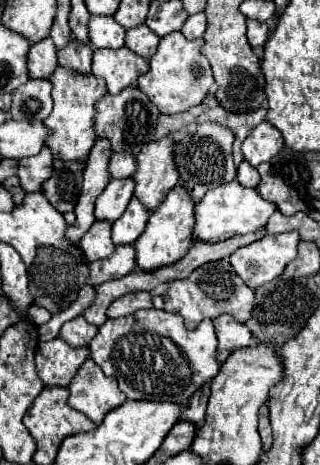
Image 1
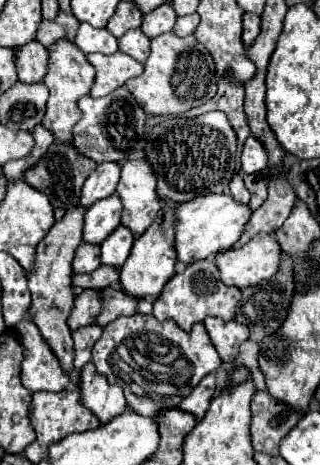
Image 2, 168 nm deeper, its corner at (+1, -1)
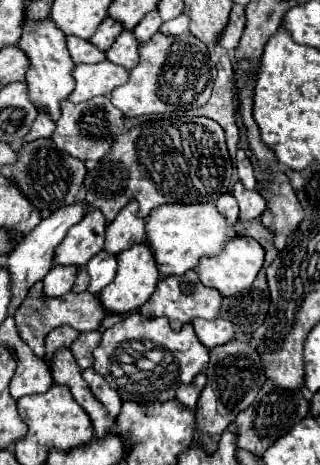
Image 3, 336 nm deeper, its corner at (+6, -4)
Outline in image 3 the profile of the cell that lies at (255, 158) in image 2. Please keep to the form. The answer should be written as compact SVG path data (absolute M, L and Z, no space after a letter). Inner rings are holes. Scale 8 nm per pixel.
M238 151L238 157L236 157L236 165L238 165L238 177L242 181L242 185L246 189L254 189L256 187L256 179L254 179L254 171L252 171L252 163L248 163L244 151Z

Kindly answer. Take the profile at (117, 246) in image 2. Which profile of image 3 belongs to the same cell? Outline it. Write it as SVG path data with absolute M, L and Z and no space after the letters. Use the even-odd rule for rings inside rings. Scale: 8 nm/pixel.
M102 251L100 255L96 255L96 259L90 259L86 269L88 269L88 275L90 275L90 285L88 285L86 291L92 293L92 295L98 295L102 291L102 287L106 287L114 279L116 257Z

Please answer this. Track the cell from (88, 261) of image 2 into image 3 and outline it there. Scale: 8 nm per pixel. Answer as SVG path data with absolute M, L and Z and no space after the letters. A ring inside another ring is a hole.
M52 267L44 277L44 293L50 297L60 297L68 293L76 279L76 267Z

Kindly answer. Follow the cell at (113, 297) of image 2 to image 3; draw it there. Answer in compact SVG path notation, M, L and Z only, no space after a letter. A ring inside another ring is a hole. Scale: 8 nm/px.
M36 283L36 287L32 287L32 291L28 293L28 299L22 303L20 311L16 311L14 319L16 319L16 327L18 333L22 337L22 341L34 351L36 357L44 355L44 337L62 325L70 325L76 331L92 331L100 327L100 321L104 319L104 309L98 301L96 295L88 295L88 293L68 293L62 297L46 297L42 293L42 285Z

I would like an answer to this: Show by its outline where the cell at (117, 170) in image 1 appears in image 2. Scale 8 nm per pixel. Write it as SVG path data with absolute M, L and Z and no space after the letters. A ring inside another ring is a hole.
M117 162L99 164L95 168L95 172L91 172L91 176L85 180L79 204L85 206L85 208L89 208L95 200L101 200L105 196L115 194L119 176L121 176L121 166Z

